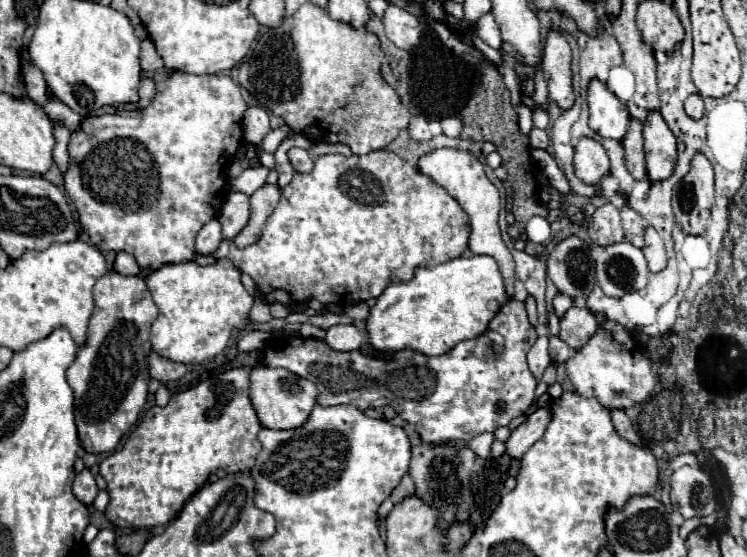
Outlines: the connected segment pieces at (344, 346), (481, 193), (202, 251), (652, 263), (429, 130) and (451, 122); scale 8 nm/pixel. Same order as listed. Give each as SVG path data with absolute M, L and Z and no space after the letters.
M336 324L326 332L326 344L340 352L358 350L364 342L364 334L354 324Z
M442 148L442 150L434 150L430 154L424 154L420 158L420 172L424 172L436 184L440 184L462 206L462 210L468 214L468 218L470 218L468 248L472 250L472 254L488 254L498 262L498 268L500 268L502 278L504 278L506 294L512 298L514 296L514 280L516 280L516 276L514 276L512 254L506 248L506 244L502 242L500 228L498 228L500 196L498 196L496 186L486 178L484 166L480 164L480 160L476 160L476 156L466 152L466 150Z
M218 220L208 222L196 236L196 254L200 256L210 256L218 246L220 246L220 224Z
M650 226L646 228L646 244L642 248L646 260L648 260L648 268L652 272L664 270L666 268L666 250L664 250L664 242L658 236L658 232Z
M418 114L410 120L408 134L410 134L412 142L424 142L424 140L430 142L436 134L440 134L440 128L438 128L438 122L430 122L422 114Z
M454 116L444 118L444 120L440 122L440 126L442 126L442 132L444 132L446 136L452 136L452 138L456 138L456 136L460 134L460 130L462 130L462 122L460 122L458 118L454 118Z

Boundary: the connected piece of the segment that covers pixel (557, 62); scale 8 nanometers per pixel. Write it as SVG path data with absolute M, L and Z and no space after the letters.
M550 32L544 44L542 58L544 80L548 84L548 98L560 108L568 110L574 104L572 70L570 70L570 46L560 32Z

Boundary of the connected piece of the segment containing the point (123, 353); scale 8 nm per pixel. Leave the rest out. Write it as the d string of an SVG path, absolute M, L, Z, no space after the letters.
M108 272L94 286L94 312L88 324L88 342L78 348L66 378L74 390L74 418L86 452L112 452L120 438L136 424L148 396L150 326L158 308L140 276Z

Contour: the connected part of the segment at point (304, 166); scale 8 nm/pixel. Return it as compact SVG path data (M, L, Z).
M290 148L288 158L290 158L290 164L296 172L312 172L312 168L314 168L314 162L312 162L310 154L302 148Z

